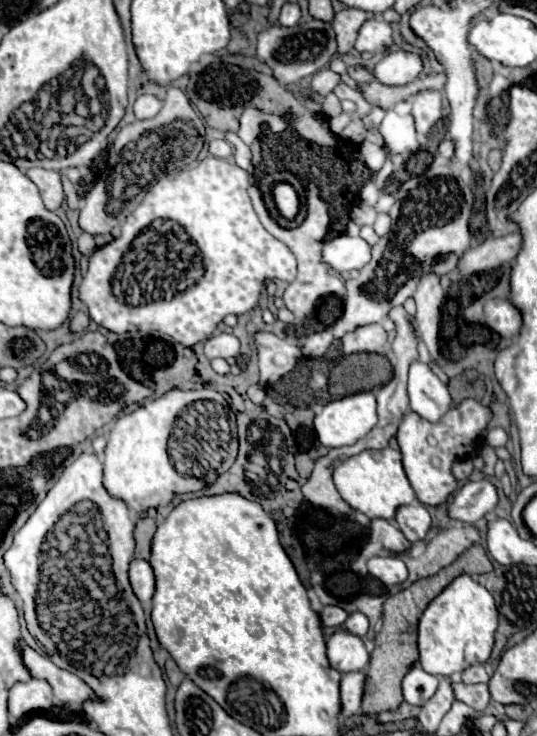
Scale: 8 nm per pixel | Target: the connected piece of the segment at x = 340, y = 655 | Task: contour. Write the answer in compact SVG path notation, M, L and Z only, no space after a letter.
M340 629L336 631L328 643L326 643L326 657L334 669L340 673L350 673L350 671L364 671L370 655L364 649L364 643L360 637L350 635L348 631Z

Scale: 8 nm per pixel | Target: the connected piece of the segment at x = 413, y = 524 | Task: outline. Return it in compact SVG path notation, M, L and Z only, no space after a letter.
M408 503L408 505L400 505L396 509L396 517L394 517L398 529L406 535L406 539L410 541L418 541L424 539L432 521L430 515L426 511L426 507L422 503Z

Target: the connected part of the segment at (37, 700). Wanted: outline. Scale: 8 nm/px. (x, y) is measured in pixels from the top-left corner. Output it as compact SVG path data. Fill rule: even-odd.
M30 679L28 683L16 683L8 691L8 713L14 719L20 719L22 715L30 713L32 709L50 709L52 703L52 691L48 683L42 683L40 679Z

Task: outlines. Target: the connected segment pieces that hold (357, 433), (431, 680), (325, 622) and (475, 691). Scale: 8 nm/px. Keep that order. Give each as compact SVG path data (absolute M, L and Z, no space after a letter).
M362 391L326 403L316 415L314 427L322 445L344 447L362 439L376 421L376 397L372 391Z
M414 665L402 679L402 695L410 705L424 705L438 689L440 679L426 673L420 665Z
M334 605L332 607L324 607L318 615L320 615L322 627L340 627L348 617L346 611L342 611L340 607L334 607Z
M452 683L456 699L464 701L466 705L470 705L476 711L484 711L490 703L490 691L486 683L476 683L476 685L466 685L466 683Z

